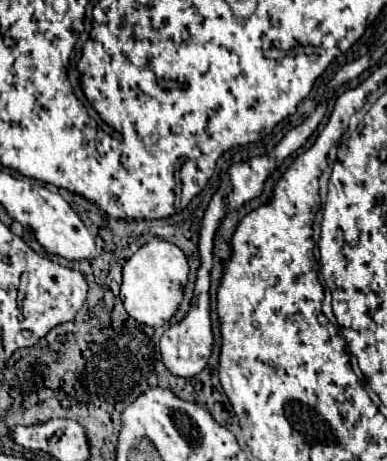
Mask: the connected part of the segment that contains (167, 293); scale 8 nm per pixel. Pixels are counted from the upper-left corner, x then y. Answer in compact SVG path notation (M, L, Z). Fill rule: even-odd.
M154 237L150 243L140 247L126 261L126 265L122 269L124 281L122 281L120 299L122 299L128 315L148 327L160 327L160 325L168 323L176 315L176 311L182 303L184 285L188 283L188 273L190 273L190 267L188 267L186 255L176 245Z

